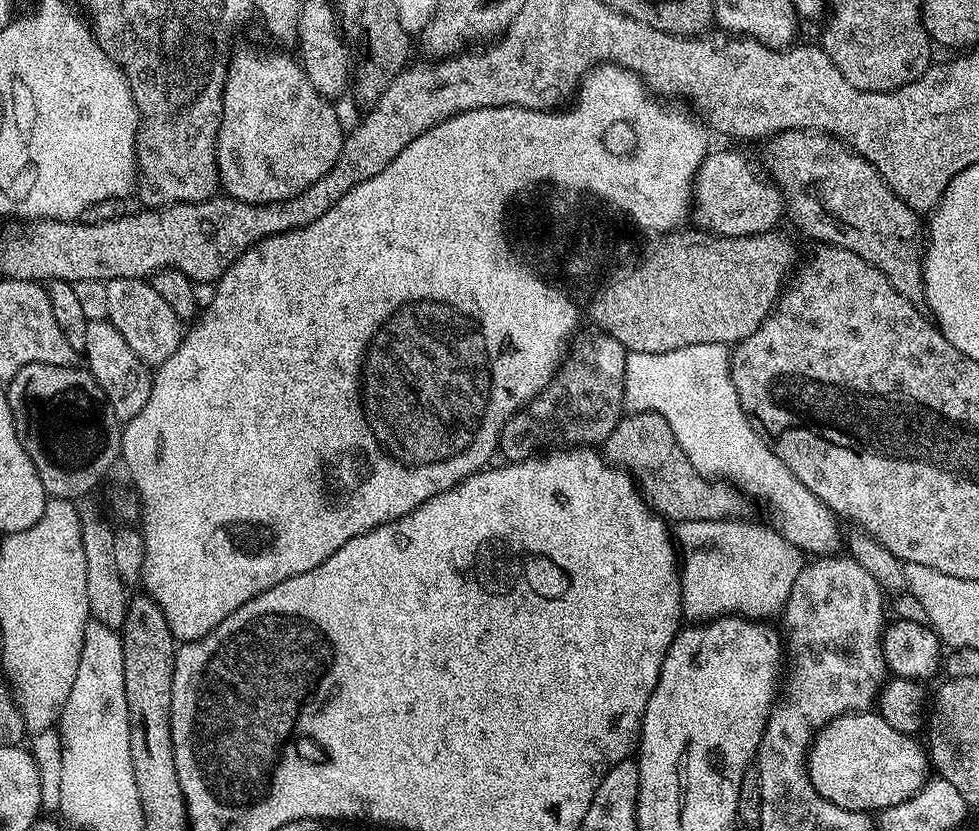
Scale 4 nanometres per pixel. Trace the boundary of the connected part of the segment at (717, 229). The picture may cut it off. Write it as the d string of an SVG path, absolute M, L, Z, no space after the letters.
M732 148L709 151L692 183L690 216L695 227L714 236L753 236L773 231L785 212L783 194L757 161Z

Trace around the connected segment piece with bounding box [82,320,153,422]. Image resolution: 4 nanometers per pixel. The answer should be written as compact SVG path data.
M90 320L88 322L86 346L82 356L83 359L88 359L87 371L92 373L98 386L106 394L110 410L116 415L117 421L127 422L130 418L134 418L134 414L138 414L138 410L142 410L142 406L146 406L146 398L150 398L153 373L150 371L149 365L141 362L134 354L134 350L130 350L130 346L126 346L126 338L122 338L122 334L118 334L118 330L113 324L108 323L107 320Z

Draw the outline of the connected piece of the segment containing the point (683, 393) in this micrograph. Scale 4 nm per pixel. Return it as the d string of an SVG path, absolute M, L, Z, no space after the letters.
M691 344L678 350L666 350L666 354L628 352L624 371L623 407L628 412L656 412L666 418L678 446L697 474L725 481L739 488L745 497L753 496L756 500L762 500L768 508L773 528L795 548L810 556L835 555L844 542L839 519L794 477L790 468L761 438L755 424L749 420L738 402L738 394L728 369L729 363L730 348L726 344Z

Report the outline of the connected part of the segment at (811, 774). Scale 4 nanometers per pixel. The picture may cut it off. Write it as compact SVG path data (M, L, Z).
M879 711L847 712L844 716L831 720L812 739L812 746L808 750L808 777L814 790L818 790L822 798L834 802L834 806L855 812L879 814L885 808L898 806L898 802L910 798L930 779L930 757L925 745L921 741L919 744L916 739L915 735L894 730L890 722L880 717Z

